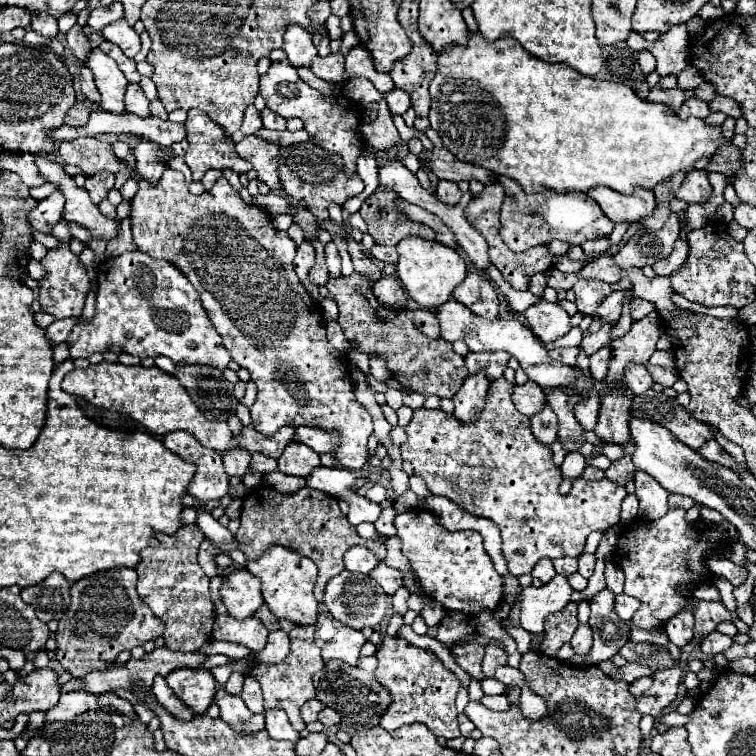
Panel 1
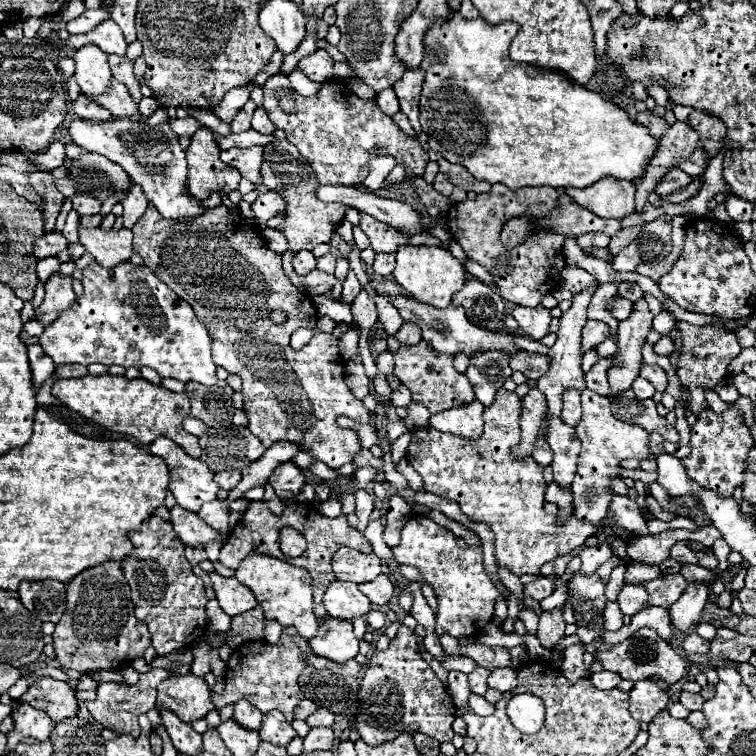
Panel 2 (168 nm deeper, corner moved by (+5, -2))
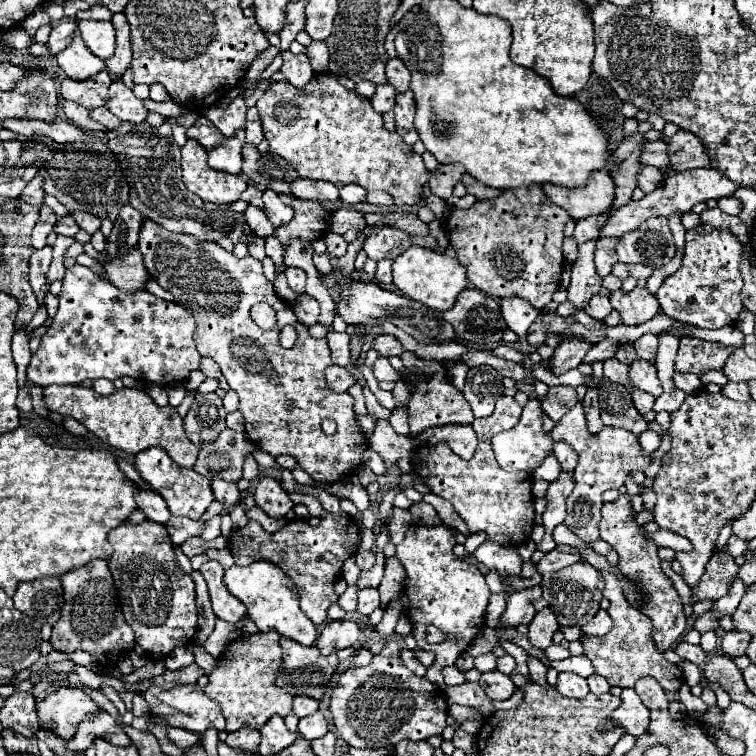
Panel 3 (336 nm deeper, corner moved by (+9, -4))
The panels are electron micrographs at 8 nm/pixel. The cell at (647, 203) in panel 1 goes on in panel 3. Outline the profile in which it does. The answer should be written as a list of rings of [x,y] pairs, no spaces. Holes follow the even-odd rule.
[[[594,171],[582,189],[566,189],[556,185],[544,185],[542,189],[552,203],[560,205],[574,219],[608,213],[616,191],[614,181],[606,171]]]

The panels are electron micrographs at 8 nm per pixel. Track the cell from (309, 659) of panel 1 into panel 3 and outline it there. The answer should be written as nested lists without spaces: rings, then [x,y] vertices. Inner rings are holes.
[[[268,631],[242,635],[226,647],[220,661],[222,663],[218,663],[218,667],[210,673],[210,683],[204,693],[220,703],[226,717],[226,731],[236,731],[242,725],[260,729],[272,715],[286,717],[292,711],[292,695],[274,683],[278,671],[282,669],[280,633]]]

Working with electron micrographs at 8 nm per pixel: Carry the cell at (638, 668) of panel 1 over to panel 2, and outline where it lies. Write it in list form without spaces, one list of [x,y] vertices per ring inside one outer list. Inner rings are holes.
[[[612,671],[594,673],[590,679],[592,679],[592,683],[594,683],[596,689],[614,689],[614,687],[618,687],[618,683],[622,681],[622,679],[620,679],[616,673],[612,673]]]

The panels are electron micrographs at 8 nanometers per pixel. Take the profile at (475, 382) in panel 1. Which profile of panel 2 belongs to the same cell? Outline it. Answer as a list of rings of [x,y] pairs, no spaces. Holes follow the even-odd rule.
[[[478,401],[468,403],[468,407],[454,407],[452,411],[442,411],[430,417],[428,425],[438,431],[460,435],[464,439],[478,439],[482,435],[482,413],[484,405]]]

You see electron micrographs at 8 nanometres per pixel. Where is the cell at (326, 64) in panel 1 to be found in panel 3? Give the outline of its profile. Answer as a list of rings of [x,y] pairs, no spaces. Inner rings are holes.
[[[282,51],[282,57],[284,57],[284,65],[280,71],[294,87],[304,87],[314,77],[308,55],[294,55],[292,51]]]

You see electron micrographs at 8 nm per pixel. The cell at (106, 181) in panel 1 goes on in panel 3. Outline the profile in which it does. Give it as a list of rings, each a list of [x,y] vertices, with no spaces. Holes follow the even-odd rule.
[[[72,213],[72,217],[74,217],[74,221],[76,221],[84,231],[88,231],[90,235],[100,229],[100,219],[98,219],[98,217],[92,217],[90,213]]]

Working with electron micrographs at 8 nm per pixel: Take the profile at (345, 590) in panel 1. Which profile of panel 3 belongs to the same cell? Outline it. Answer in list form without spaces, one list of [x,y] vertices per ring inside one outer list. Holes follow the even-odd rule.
[[[348,587],[348,591],[344,591],[338,599],[338,605],[344,609],[344,611],[356,611],[356,603],[358,603],[358,597],[356,597],[356,587]]]

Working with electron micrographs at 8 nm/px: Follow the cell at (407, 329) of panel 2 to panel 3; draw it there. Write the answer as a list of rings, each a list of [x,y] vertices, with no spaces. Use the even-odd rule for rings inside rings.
[[[378,335],[374,341],[372,341],[372,347],[384,355],[384,357],[390,357],[390,355],[402,355],[404,351],[404,345],[394,337],[394,335]]]

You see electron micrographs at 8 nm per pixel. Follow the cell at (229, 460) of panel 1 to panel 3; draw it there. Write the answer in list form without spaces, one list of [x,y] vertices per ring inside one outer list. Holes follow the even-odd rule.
[[[224,479],[212,481],[212,491],[214,491],[216,501],[220,501],[224,507],[232,507],[234,503],[240,501],[240,495],[242,495],[236,483],[230,483]]]

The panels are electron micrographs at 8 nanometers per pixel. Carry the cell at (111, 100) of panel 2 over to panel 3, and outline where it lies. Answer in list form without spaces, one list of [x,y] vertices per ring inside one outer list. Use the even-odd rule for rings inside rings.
[[[106,71],[90,77],[88,81],[72,81],[64,79],[60,93],[64,99],[70,99],[86,109],[96,109],[106,103],[106,93],[110,85],[110,75]]]

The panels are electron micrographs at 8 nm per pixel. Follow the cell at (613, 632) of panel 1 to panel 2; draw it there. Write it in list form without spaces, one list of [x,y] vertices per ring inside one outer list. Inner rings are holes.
[[[574,573],[574,577],[568,581],[568,601],[572,603],[576,625],[586,625],[590,629],[602,631],[602,615],[600,615],[600,611],[604,611],[606,597],[604,597],[604,581],[596,573],[592,573],[592,575]]]

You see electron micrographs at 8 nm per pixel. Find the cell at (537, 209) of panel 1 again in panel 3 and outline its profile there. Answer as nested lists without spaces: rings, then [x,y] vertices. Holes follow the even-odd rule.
[[[712,167],[710,169],[688,169],[684,173],[670,173],[666,183],[660,189],[656,189],[650,195],[644,195],[640,201],[628,201],[628,205],[622,205],[620,209],[616,209],[606,219],[604,227],[600,227],[600,235],[602,237],[622,237],[652,217],[660,217],[660,215],[670,217],[676,213],[688,213],[696,203],[732,195],[736,189],[738,189],[736,183],[728,181],[728,177],[724,177],[722,173],[718,173]]]

